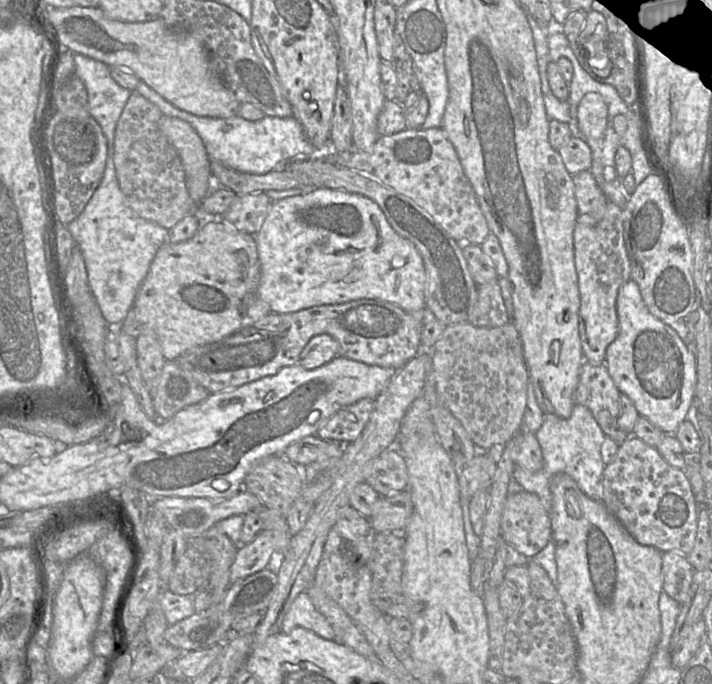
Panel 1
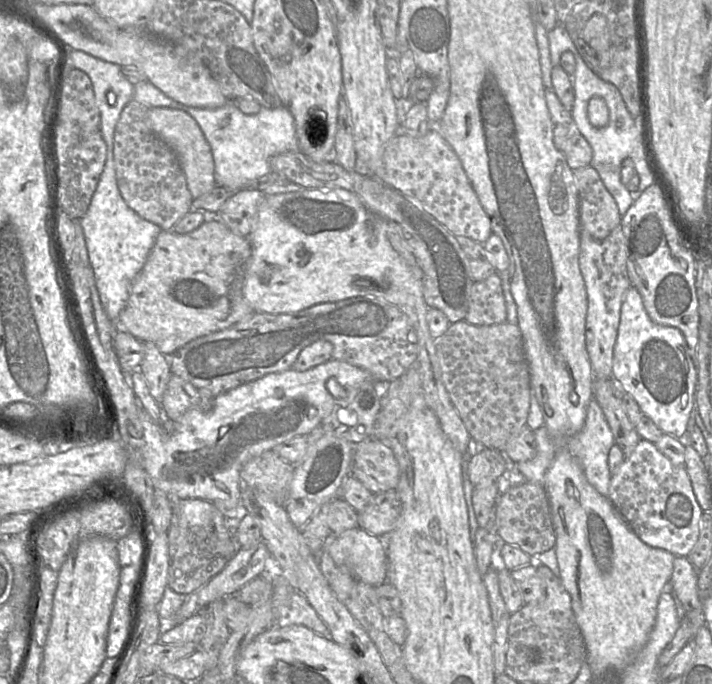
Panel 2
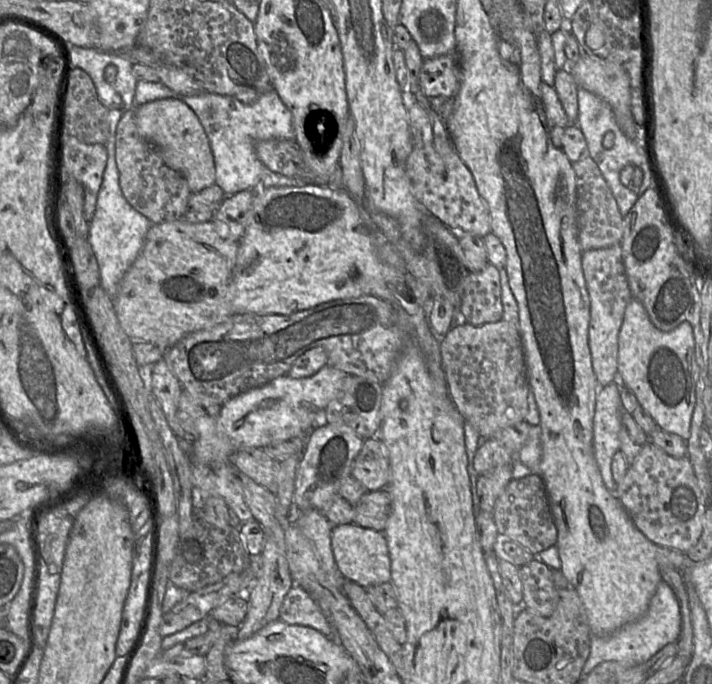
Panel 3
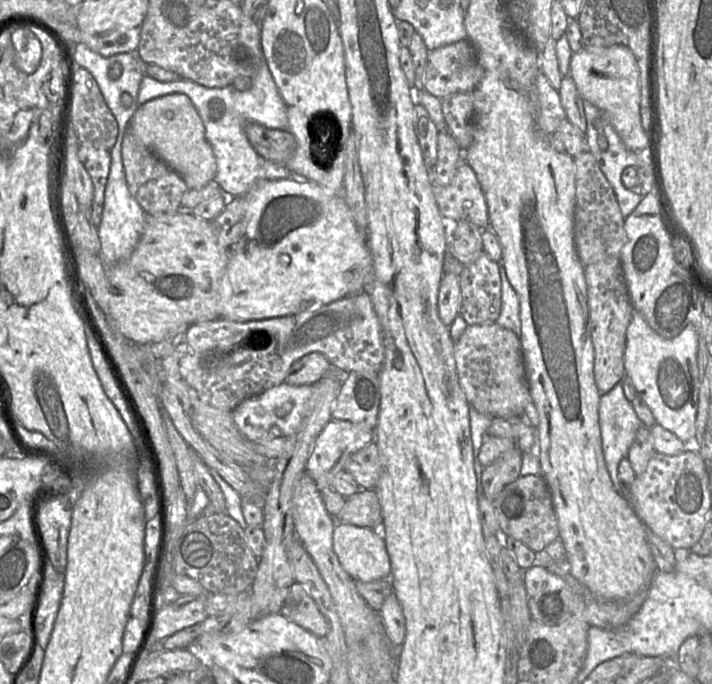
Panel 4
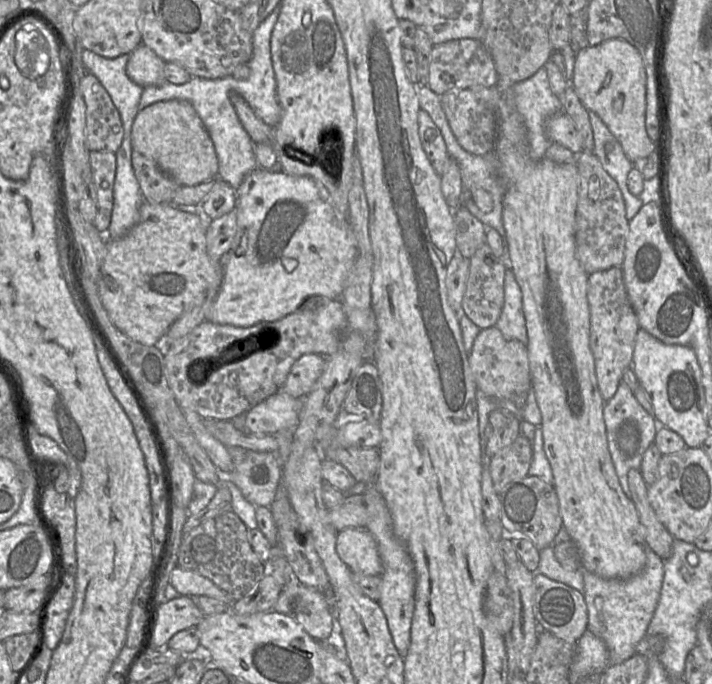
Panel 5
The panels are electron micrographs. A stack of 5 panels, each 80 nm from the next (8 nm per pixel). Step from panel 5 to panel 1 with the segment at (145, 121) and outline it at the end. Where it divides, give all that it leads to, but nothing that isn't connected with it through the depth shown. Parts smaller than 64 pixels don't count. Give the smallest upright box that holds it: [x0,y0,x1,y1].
[158,115,220,204]

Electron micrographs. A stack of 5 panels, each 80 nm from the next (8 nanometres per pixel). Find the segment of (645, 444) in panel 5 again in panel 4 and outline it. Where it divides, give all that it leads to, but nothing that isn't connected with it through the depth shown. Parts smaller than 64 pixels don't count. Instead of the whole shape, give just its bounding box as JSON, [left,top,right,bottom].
[598,383,643,497]

